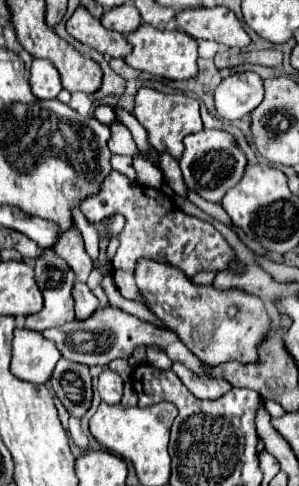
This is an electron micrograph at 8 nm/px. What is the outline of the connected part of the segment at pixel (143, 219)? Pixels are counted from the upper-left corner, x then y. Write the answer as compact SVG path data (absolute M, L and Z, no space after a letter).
M114 169L108 173L98 193L88 195L84 201L80 201L80 211L86 215L88 221L100 221L110 213L122 213L126 217L126 225L118 235L120 247L112 259L112 273L120 293L134 301L140 299L132 277L134 263L138 257L150 257L172 263L174 267L182 269L188 277L194 277L202 269L226 269L228 263L234 259L232 247L208 221L186 215L184 211L176 209L174 201L168 199L164 193L158 193L156 189L150 191L140 183L132 183L128 177L124 177L124 173Z

